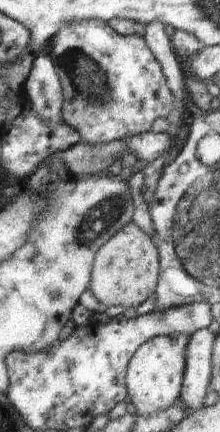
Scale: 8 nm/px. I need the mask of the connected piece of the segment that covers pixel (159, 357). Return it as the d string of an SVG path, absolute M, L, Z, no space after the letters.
M189 334L158 335L137 348L126 376L126 390L130 402L137 408L137 415L159 414L180 400L189 338Z

